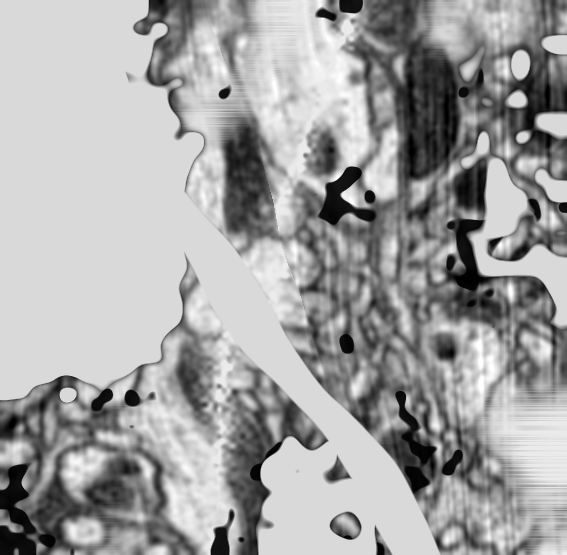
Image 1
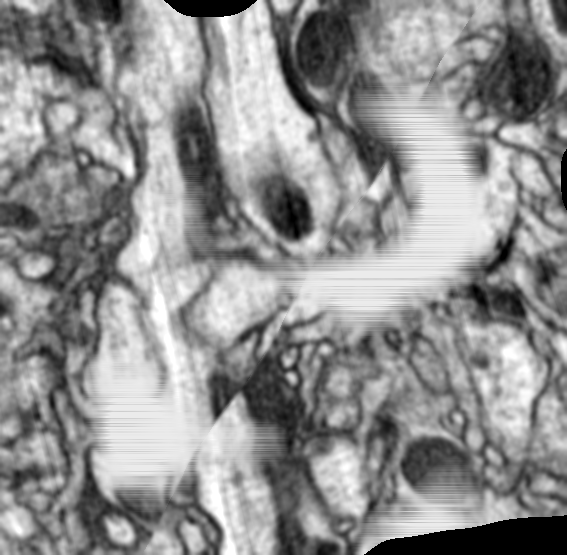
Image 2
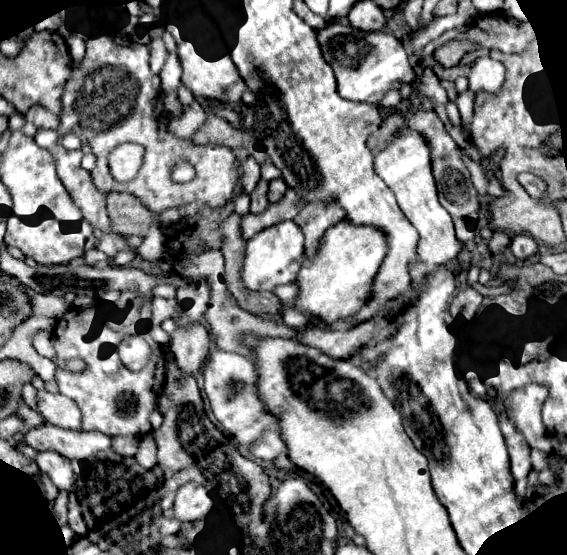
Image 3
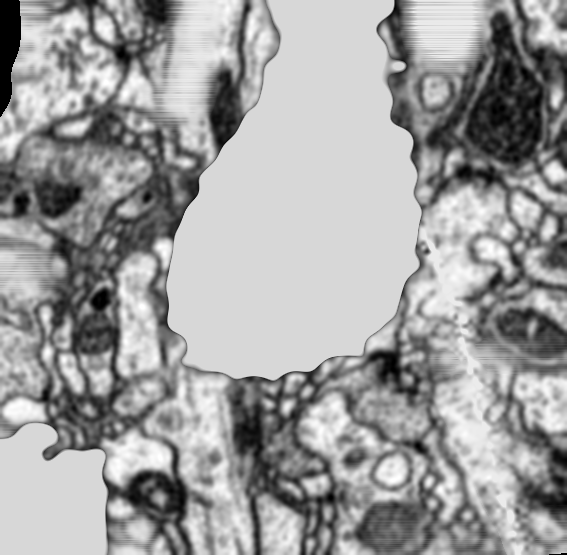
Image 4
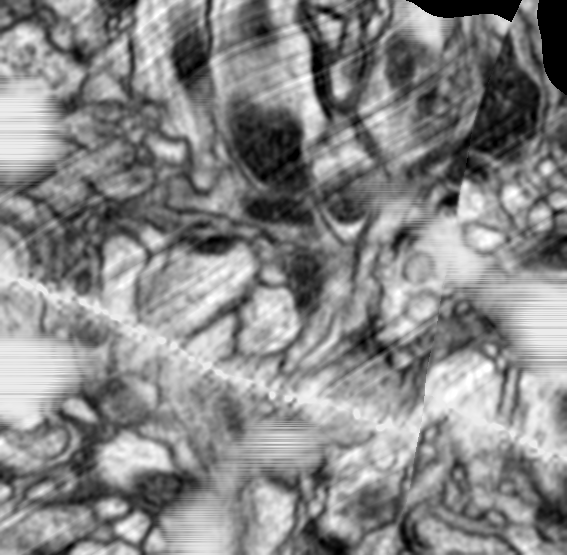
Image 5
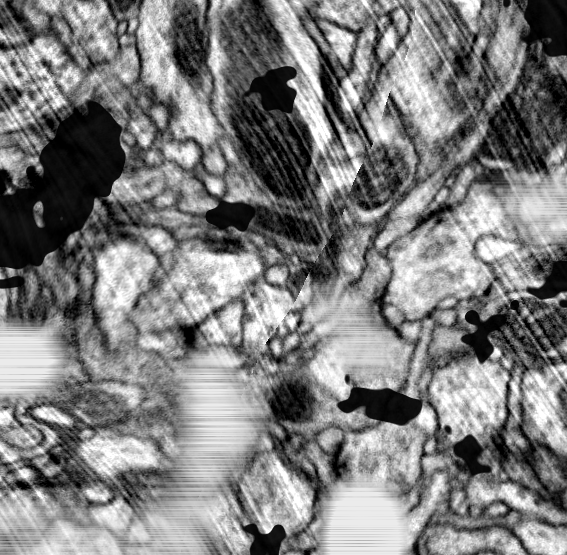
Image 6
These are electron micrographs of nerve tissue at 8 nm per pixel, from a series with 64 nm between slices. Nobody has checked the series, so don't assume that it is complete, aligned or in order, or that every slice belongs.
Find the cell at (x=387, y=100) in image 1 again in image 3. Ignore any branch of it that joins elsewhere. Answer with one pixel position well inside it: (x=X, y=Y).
(x=269, y=445)

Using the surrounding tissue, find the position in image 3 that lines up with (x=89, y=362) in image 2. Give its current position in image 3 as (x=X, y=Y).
(x=436, y=164)

